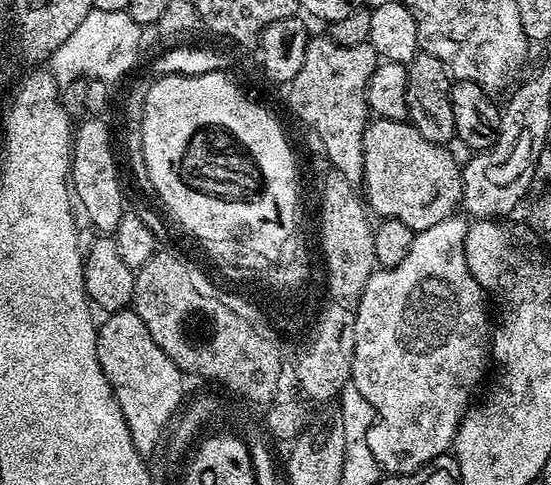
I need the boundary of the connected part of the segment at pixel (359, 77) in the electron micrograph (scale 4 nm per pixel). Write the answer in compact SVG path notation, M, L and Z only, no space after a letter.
M314 36L308 44L308 56L304 56L300 72L296 72L288 84L291 112L300 121L314 125L326 149L329 165L355 184L361 183L364 172L364 132L368 125L366 89L379 61L369 41L341 46L328 36Z

